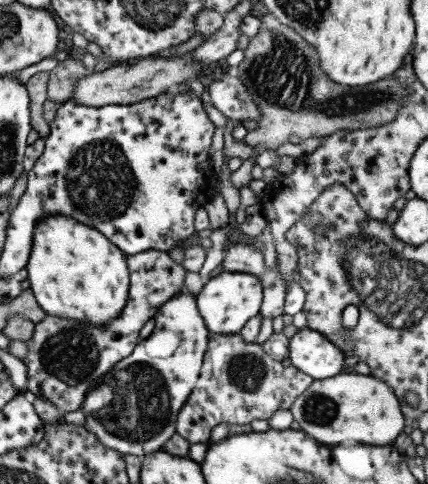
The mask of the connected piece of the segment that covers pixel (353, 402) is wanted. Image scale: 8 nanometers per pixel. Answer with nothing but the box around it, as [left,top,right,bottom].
[290,373,408,446]

